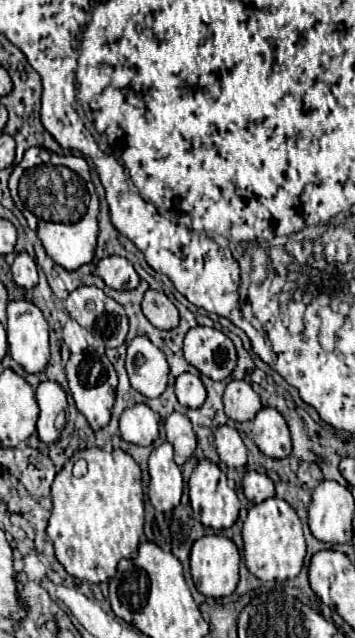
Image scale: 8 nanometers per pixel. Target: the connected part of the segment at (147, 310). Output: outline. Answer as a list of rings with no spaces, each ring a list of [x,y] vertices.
[[[149,288],[145,292],[141,306],[143,306],[143,314],[147,316],[147,320],[159,330],[171,330],[179,324],[179,312],[175,304],[163,292]]]

